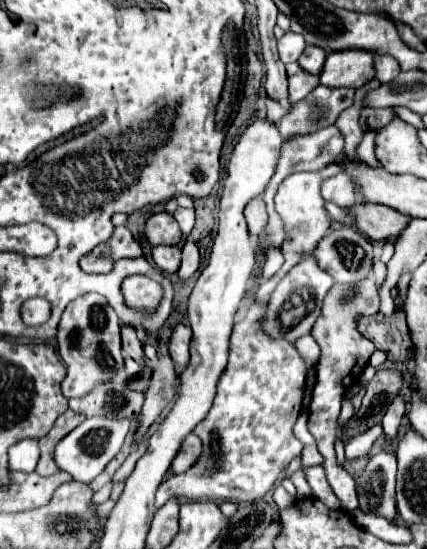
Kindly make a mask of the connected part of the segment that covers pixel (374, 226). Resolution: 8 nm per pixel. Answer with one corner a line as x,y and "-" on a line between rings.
362,201
350,205
348,213
354,217
352,229
368,235
372,241
394,239
410,221
406,215
386,205
372,205

